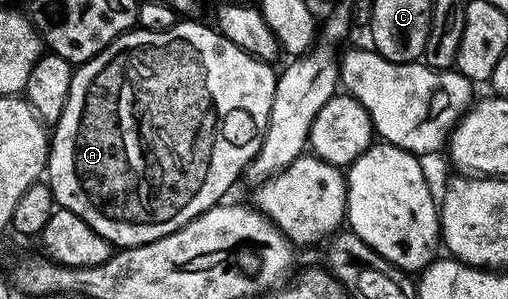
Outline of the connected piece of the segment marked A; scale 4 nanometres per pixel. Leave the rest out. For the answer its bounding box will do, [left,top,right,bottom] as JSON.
[45,19,278,247]

